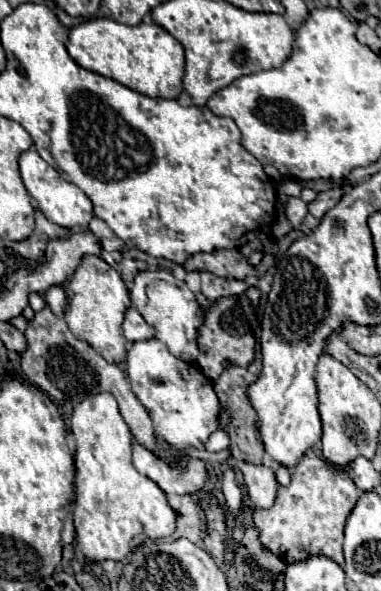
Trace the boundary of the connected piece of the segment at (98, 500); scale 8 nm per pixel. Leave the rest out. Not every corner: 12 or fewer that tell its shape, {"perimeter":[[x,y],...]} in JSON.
{"perimeter":[[111,394],[73,410],[77,548],[125,560],[171,536]]}

